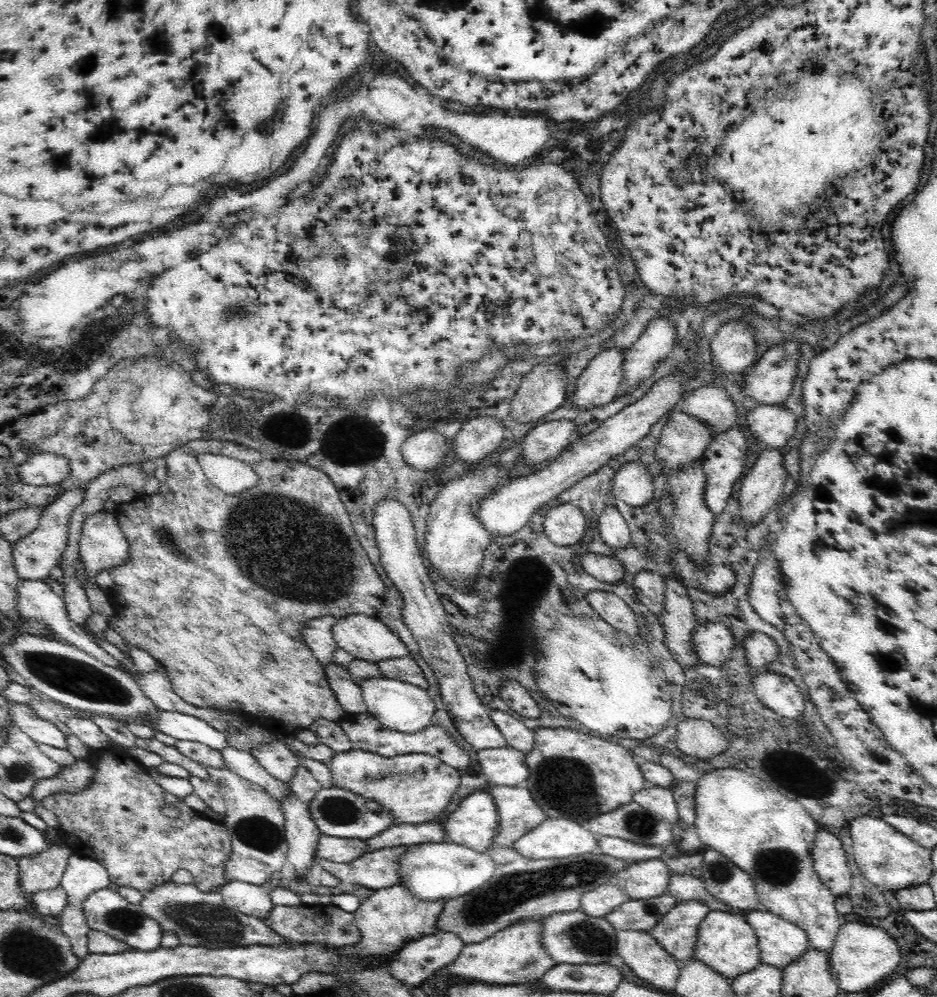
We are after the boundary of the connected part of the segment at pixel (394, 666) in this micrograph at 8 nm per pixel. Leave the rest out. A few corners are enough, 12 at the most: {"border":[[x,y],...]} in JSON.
{"border":[[410,655],[377,662],[381,676],[424,690],[429,684]]}

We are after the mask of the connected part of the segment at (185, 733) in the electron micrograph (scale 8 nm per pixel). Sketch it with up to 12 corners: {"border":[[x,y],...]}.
{"border":[[160,711],[155,728],[178,741],[220,752],[230,748],[223,732],[196,716]]}

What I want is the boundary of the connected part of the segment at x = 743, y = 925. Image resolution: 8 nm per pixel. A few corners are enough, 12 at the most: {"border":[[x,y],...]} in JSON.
{"border":[[710,911],[694,959],[732,980],[762,963],[740,912]]}

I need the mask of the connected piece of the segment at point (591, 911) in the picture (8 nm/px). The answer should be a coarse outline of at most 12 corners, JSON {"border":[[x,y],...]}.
{"border":[[606,883],[582,893],[579,910],[604,917],[631,898]]}

